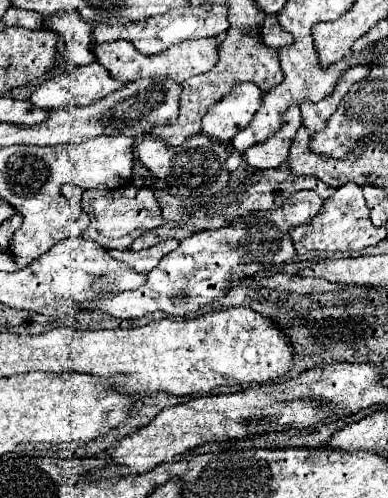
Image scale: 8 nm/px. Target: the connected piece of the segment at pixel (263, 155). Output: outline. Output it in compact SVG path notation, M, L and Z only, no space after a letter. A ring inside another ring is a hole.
M291 106L287 112L283 112L283 124L279 126L279 130L271 134L265 142L255 144L251 156L245 156L247 164L255 170L277 168L287 158L289 146L299 126L301 126L301 110L297 106Z

